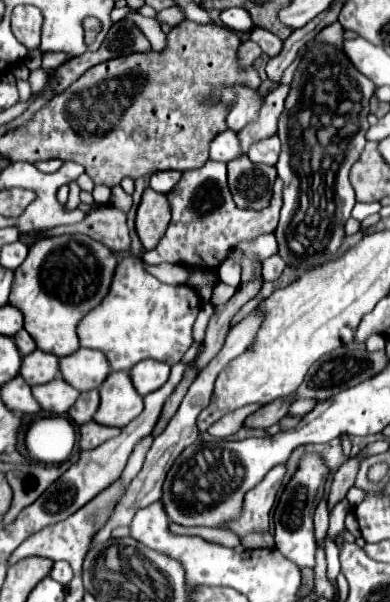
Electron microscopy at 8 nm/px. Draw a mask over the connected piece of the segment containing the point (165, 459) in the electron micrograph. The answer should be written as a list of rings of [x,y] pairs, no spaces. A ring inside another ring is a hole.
[[[246,317],[242,323],[238,323],[236,327],[230,329],[230,333],[228,333],[228,337],[226,337],[226,343],[224,343],[224,347],[220,349],[220,353],[208,363],[208,369],[204,369],[204,373],[200,373],[200,375],[196,377],[196,381],[190,385],[188,393],[184,395],[184,399],[182,399],[178,411],[174,413],[174,417],[170,419],[170,423],[166,425],[166,429],[164,429],[158,437],[154,437],[154,443],[152,443],[148,455],[146,455],[146,461],[144,461],[142,471],[136,475],[136,479],[132,481],[132,485],[128,487],[128,491],[126,491],[126,493],[120,497],[120,501],[116,503],[116,507],[114,507],[110,519],[106,521],[106,525],[97,531],[88,551],[96,544],[106,542],[110,538],[113,529],[116,529],[116,527],[126,527],[126,525],[130,525],[130,521],[132,521],[132,517],[134,517],[134,513],[136,513],[138,509],[142,509],[142,507],[146,507],[146,505],[150,505],[150,503],[156,503],[156,501],[160,499],[162,483],[164,483],[164,477],[166,477],[168,469],[172,467],[172,461],[182,453],[184,447],[192,445],[192,443],[198,439],[196,419],[198,419],[200,411],[208,407],[208,401],[210,401],[210,397],[212,397],[212,387],[214,387],[214,381],[216,381],[220,369],[224,369],[224,365],[228,365],[228,361],[230,361],[232,357],[238,357],[238,355],[244,351],[244,347],[248,347],[248,341],[252,341],[252,329],[256,329],[256,321],[252,321],[252,317]]]

